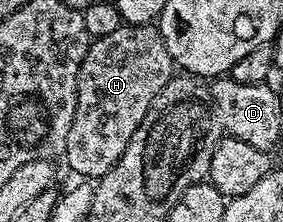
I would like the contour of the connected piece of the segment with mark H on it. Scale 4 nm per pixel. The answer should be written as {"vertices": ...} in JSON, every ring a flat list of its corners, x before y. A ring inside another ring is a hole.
{"vertices":[[122,24,114,34,105,34,105,38,91,41,91,49,79,67,77,74,77,98,73,126,69,126,65,161,79,178,98,178,103,176,121,158,125,146,133,138,137,126,145,118,149,106,161,94,161,90,171,81,177,65,171,59,169,50,161,38,158,27,149,24]]}

